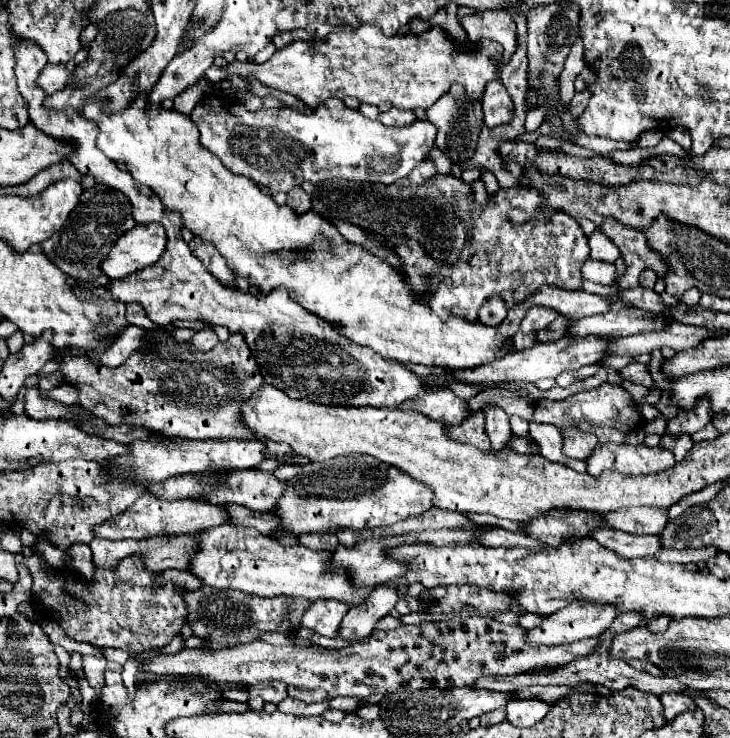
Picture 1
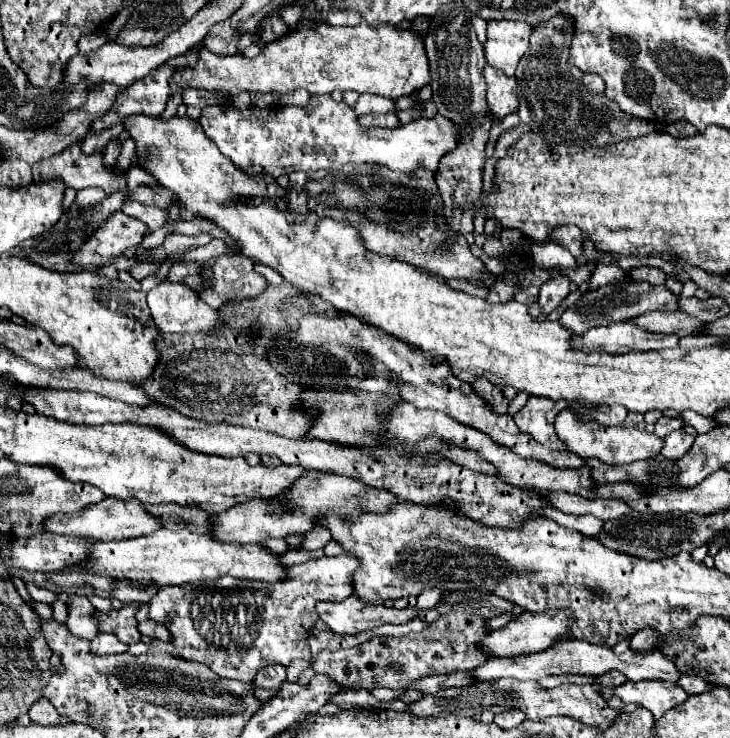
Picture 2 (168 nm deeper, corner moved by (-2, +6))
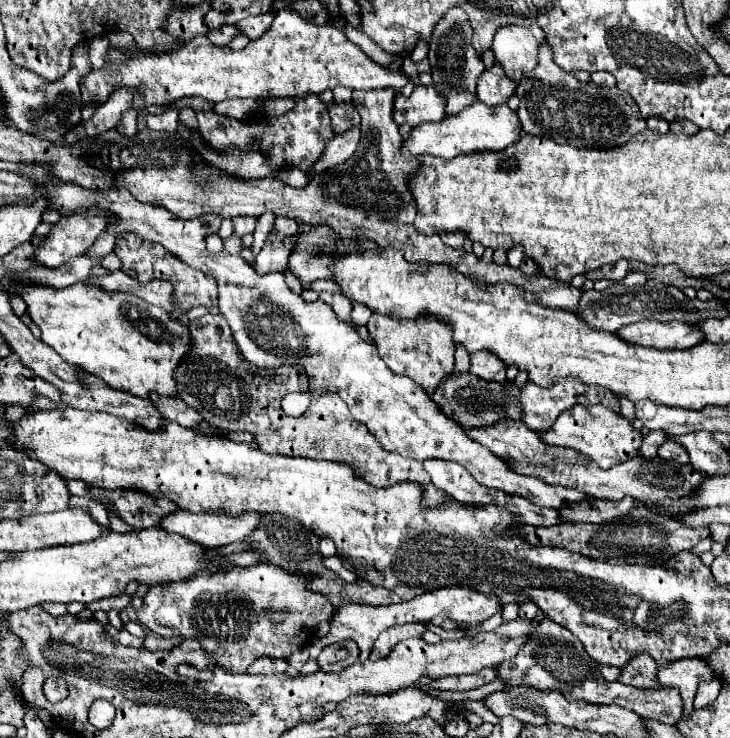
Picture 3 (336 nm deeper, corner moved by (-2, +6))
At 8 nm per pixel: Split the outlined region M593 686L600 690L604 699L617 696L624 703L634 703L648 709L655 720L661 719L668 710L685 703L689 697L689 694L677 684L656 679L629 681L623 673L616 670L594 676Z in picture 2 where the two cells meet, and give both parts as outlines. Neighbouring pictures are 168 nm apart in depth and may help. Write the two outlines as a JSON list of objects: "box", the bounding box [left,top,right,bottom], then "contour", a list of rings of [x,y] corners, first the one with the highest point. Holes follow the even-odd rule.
[{"box":[593,671,628,690],"contour":[[[608,671],[603,675],[594,676],[593,686],[597,687],[597,690],[614,690],[615,687],[623,685],[628,678],[625,678],[620,671]]]},{"box":[600,679,689,720],"contour":[[[656,679],[635,682],[628,680],[614,690],[600,690],[600,694],[607,700],[617,696],[624,703],[634,703],[648,709],[655,720],[661,719],[668,710],[685,703],[689,697],[689,694],[677,684]]]}]

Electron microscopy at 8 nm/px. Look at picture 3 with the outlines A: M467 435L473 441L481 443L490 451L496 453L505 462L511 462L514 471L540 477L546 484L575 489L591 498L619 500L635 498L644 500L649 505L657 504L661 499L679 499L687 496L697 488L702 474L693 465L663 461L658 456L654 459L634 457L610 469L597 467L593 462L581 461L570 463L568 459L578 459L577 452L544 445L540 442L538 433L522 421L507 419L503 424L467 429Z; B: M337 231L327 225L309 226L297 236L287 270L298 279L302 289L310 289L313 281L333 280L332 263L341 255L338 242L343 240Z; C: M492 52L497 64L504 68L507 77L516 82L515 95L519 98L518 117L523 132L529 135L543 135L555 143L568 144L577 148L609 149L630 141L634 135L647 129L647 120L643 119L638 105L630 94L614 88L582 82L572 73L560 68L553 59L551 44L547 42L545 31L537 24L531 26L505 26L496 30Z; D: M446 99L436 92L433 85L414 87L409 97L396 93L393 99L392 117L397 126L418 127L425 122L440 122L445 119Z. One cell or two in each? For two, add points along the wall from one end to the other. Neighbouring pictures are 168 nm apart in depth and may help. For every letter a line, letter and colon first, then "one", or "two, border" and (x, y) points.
A: one
B: one
C: two, border (546, 42), (538, 48), (536, 66), (519, 81), (519, 84)
D: one

